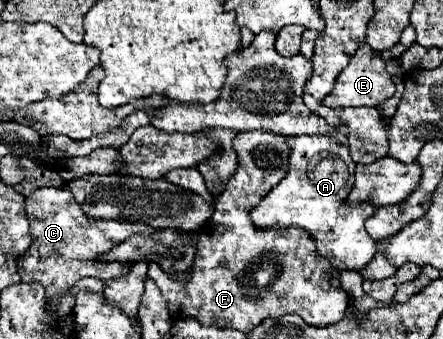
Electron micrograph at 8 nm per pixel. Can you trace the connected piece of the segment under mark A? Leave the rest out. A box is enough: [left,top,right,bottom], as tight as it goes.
[252,135,378,269]

